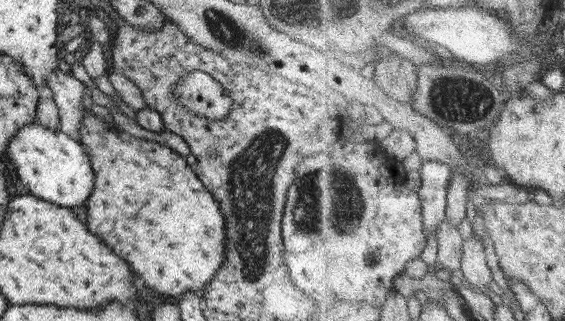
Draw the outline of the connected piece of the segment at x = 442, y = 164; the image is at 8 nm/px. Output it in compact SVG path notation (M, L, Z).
M423 161L421 164L421 188L424 206L424 226L433 236L437 226L446 218L448 190L454 172L445 161Z

